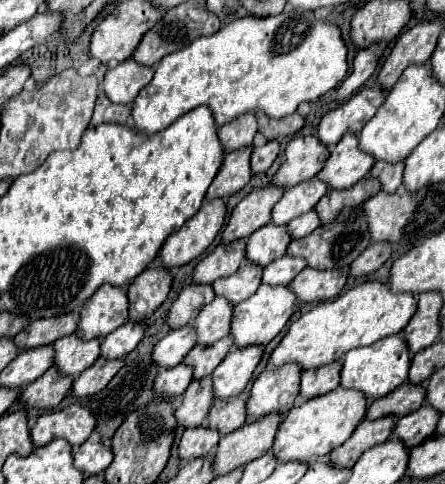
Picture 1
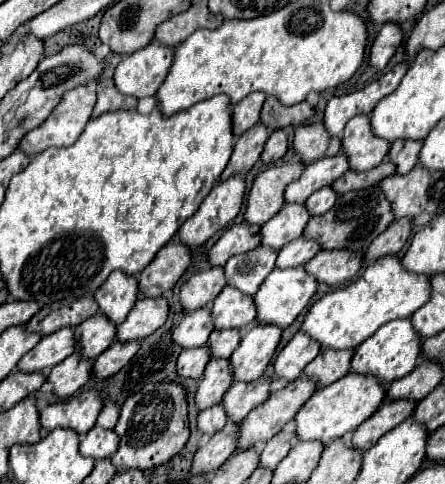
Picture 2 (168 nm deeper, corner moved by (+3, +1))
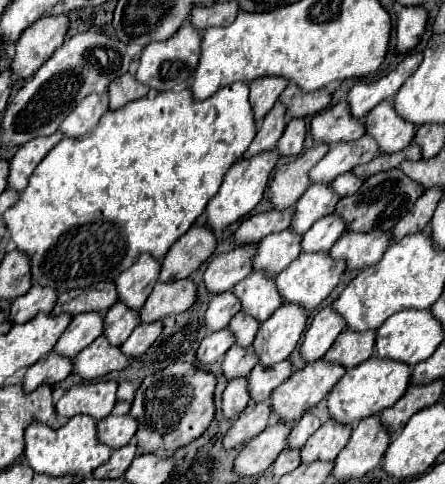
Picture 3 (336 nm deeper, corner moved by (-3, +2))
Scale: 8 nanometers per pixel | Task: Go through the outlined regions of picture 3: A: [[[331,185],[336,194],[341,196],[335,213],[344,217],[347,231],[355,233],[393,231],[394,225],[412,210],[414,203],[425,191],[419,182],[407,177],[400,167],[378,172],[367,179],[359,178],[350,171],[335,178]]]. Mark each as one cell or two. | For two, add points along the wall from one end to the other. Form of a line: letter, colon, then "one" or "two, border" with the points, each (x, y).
A: two, border (365, 179), (353, 193), (341, 198)

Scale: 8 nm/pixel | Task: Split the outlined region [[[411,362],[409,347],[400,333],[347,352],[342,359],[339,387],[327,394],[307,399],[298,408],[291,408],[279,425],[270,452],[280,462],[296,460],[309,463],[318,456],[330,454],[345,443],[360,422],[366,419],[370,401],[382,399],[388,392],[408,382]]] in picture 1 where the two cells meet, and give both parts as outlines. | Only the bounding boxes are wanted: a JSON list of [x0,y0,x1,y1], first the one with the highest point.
[[340,334,412,401],[270,385,368,463]]

